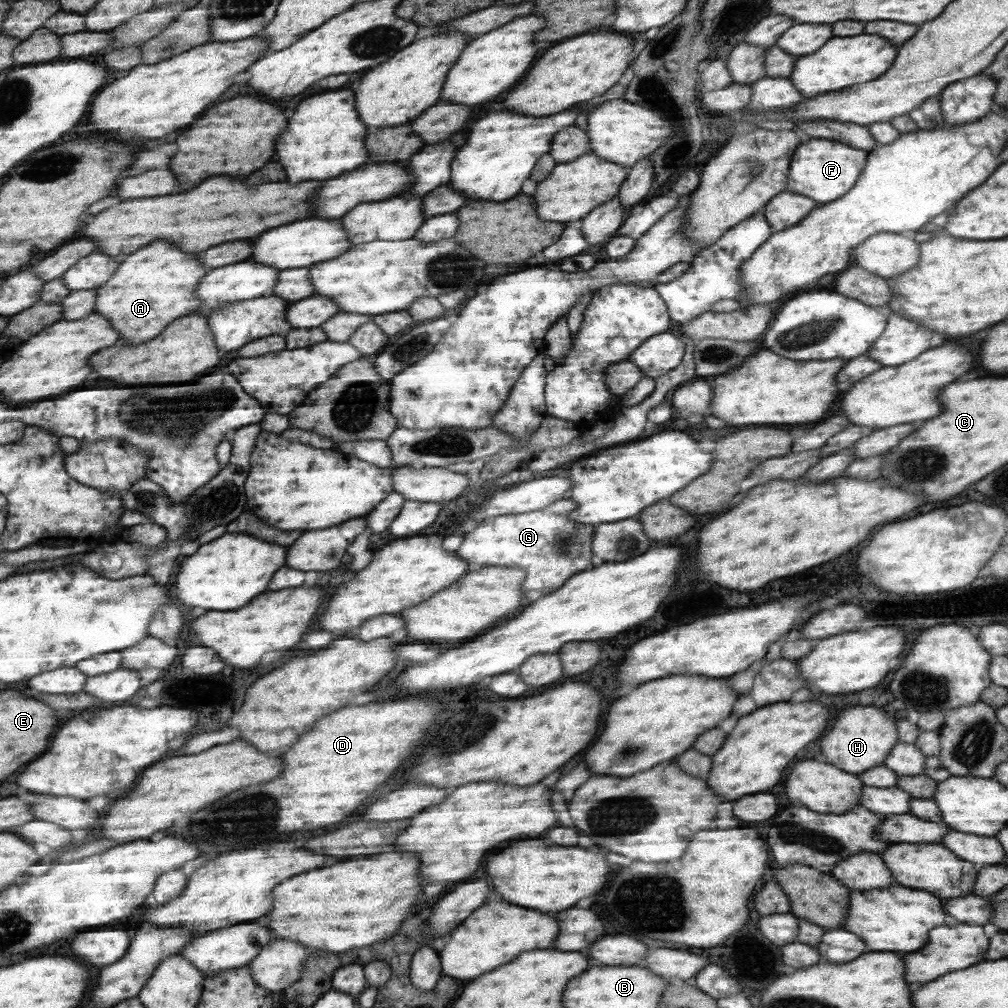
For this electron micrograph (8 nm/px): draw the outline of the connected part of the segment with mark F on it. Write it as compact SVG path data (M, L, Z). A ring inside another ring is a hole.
M812 138L798 146L798 152L794 152L794 158L790 162L790 192L802 192L802 196L809 196L820 205L828 204L842 198L858 180L864 164L866 164L864 150L850 148L846 144L832 140L818 140Z

